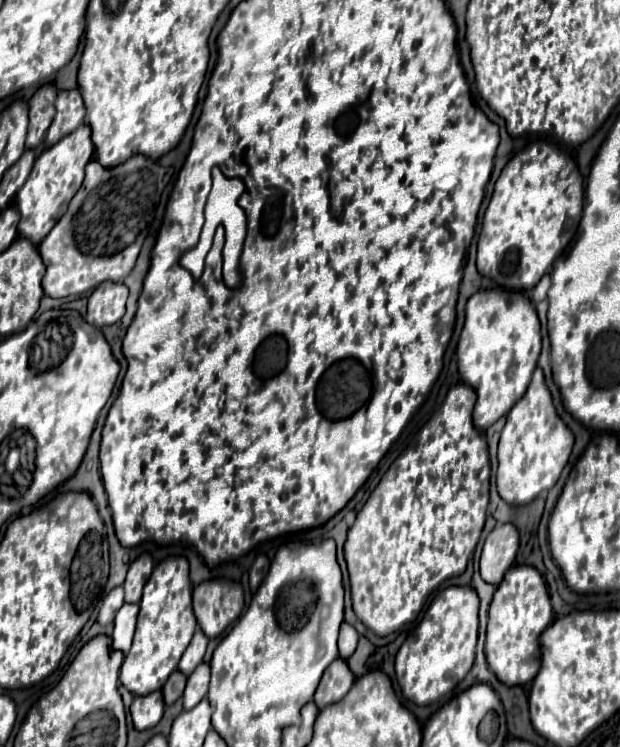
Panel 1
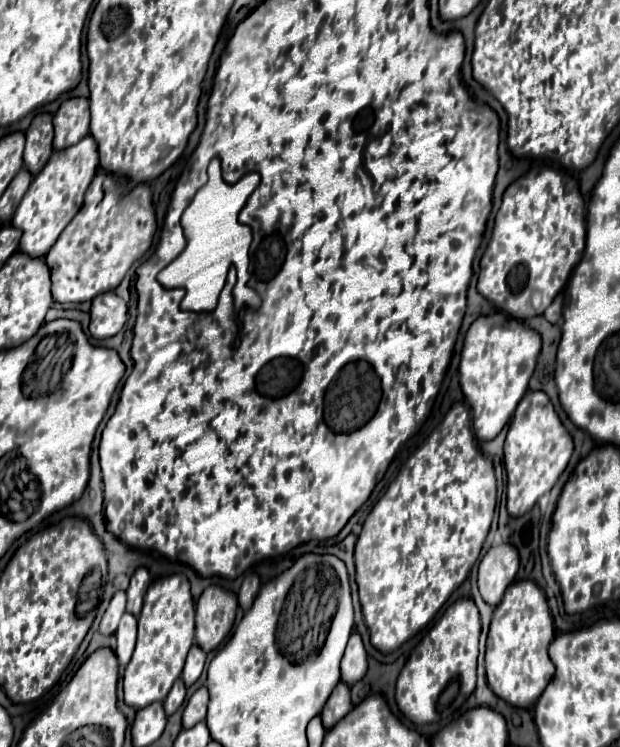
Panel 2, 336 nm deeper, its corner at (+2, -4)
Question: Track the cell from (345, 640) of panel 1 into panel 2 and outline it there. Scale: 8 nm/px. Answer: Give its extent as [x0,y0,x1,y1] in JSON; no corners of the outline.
[342,633,368,685]

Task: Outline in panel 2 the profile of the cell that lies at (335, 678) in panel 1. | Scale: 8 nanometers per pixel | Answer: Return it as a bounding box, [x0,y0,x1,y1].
[320,683,352,729]

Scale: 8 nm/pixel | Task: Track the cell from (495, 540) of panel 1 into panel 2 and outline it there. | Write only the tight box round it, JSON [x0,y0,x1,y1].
[478,543,518,605]

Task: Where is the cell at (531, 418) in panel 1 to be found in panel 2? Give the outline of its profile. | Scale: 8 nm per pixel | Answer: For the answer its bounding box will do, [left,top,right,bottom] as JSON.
[504,391,572,517]

